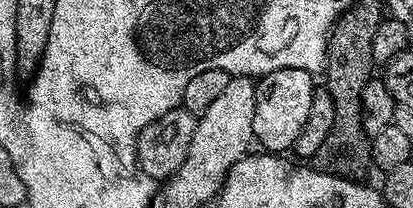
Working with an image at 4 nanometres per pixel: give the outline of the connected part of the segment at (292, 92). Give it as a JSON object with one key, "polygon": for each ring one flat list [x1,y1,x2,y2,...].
{"polygon":[[276,69,257,80,254,138,257,146,262,146,259,148,270,153,286,153,293,148,296,137,300,137,300,129,304,129,308,121,308,109,312,109,314,79,315,76,304,69]]}

